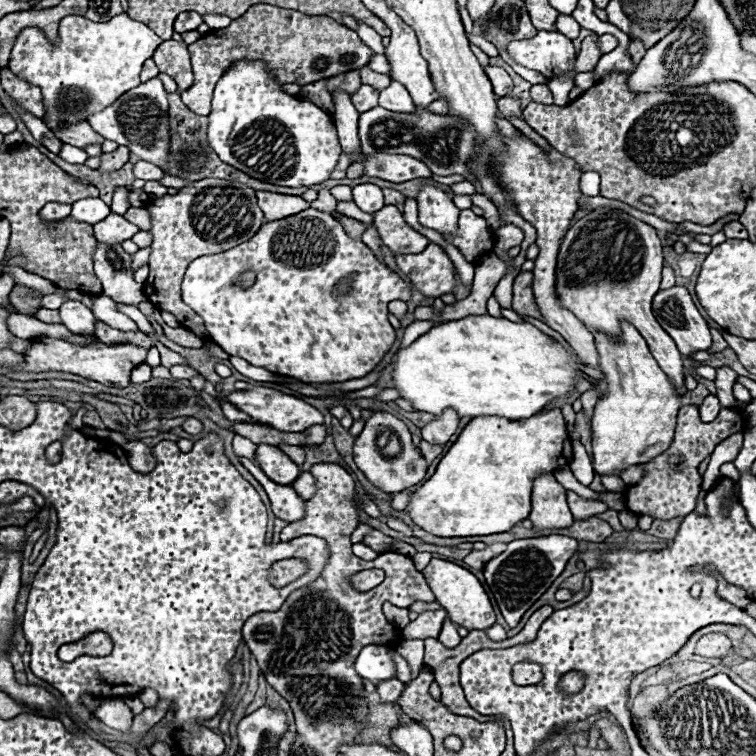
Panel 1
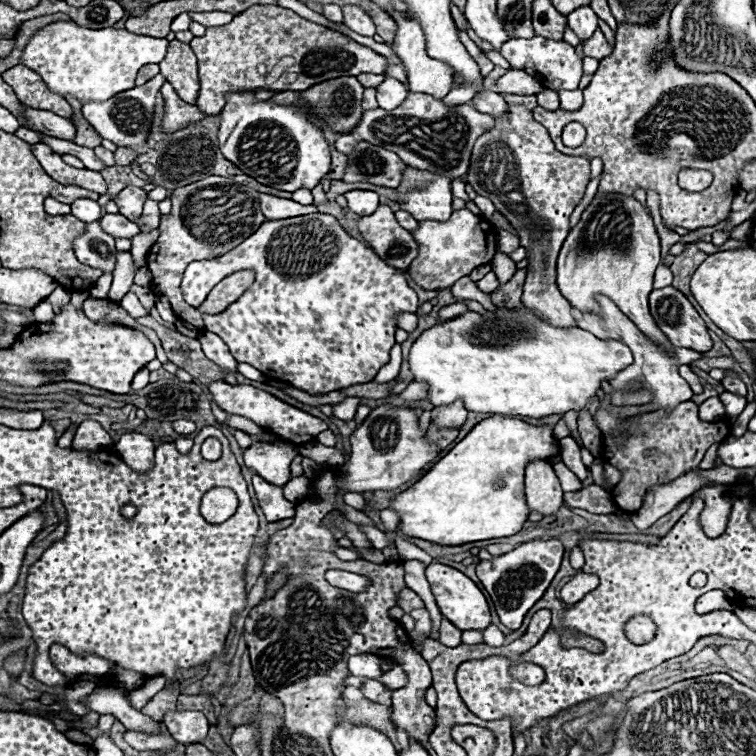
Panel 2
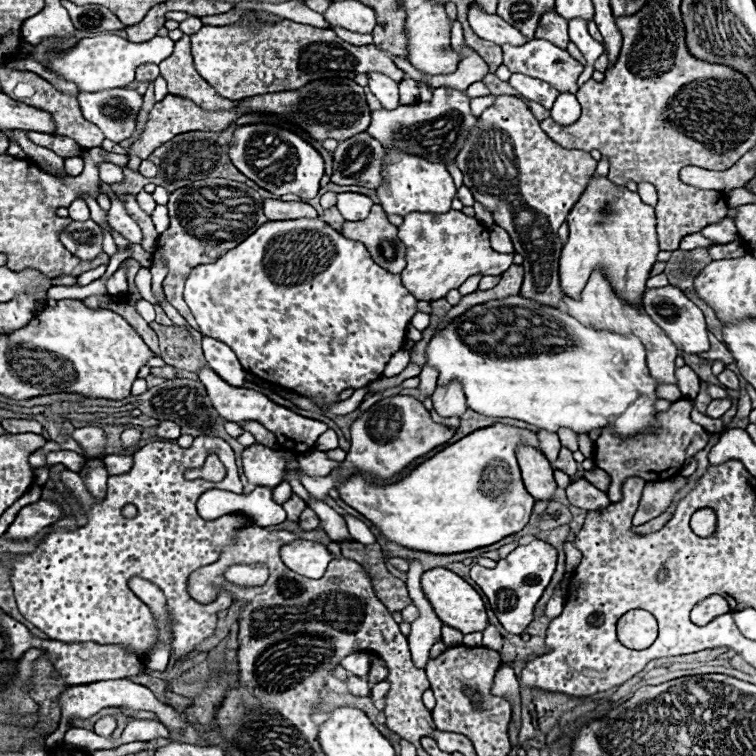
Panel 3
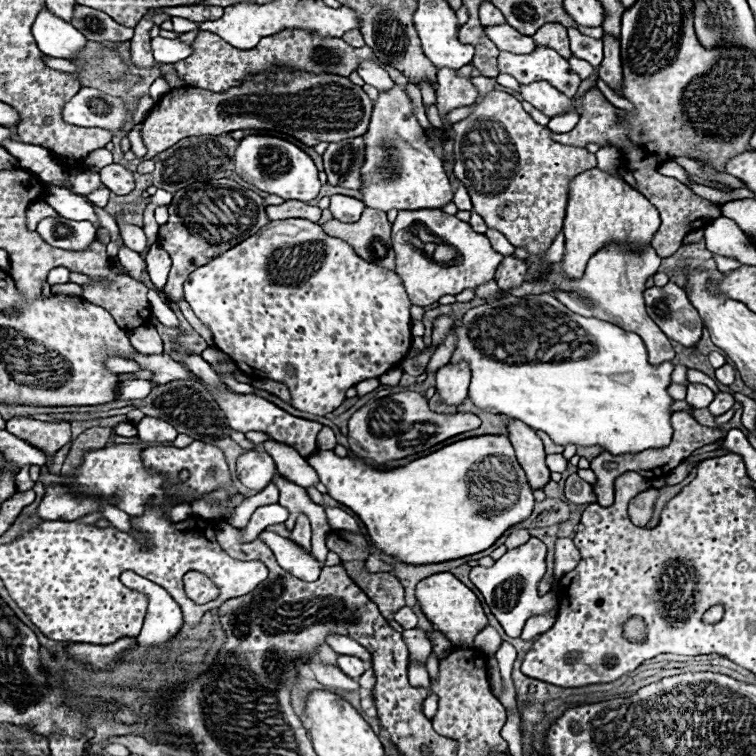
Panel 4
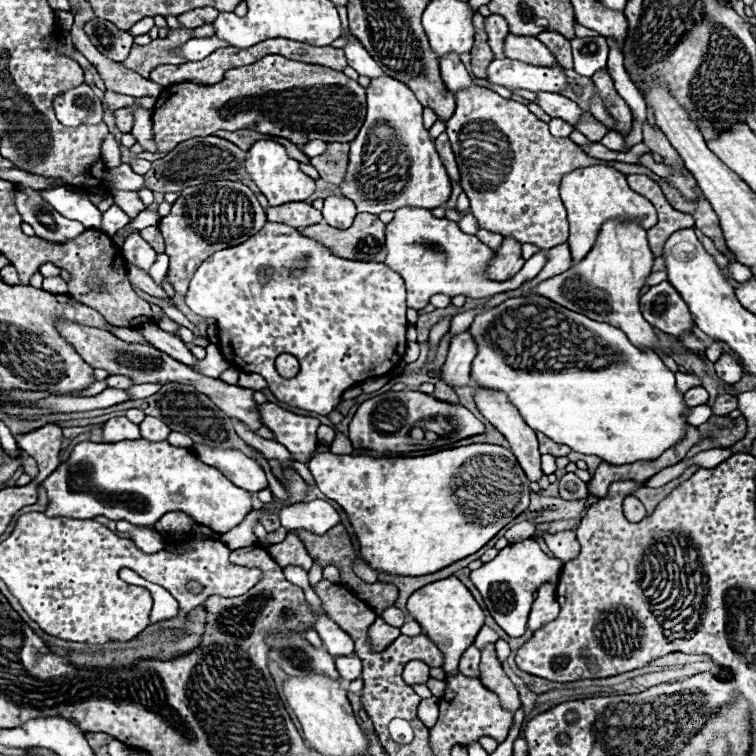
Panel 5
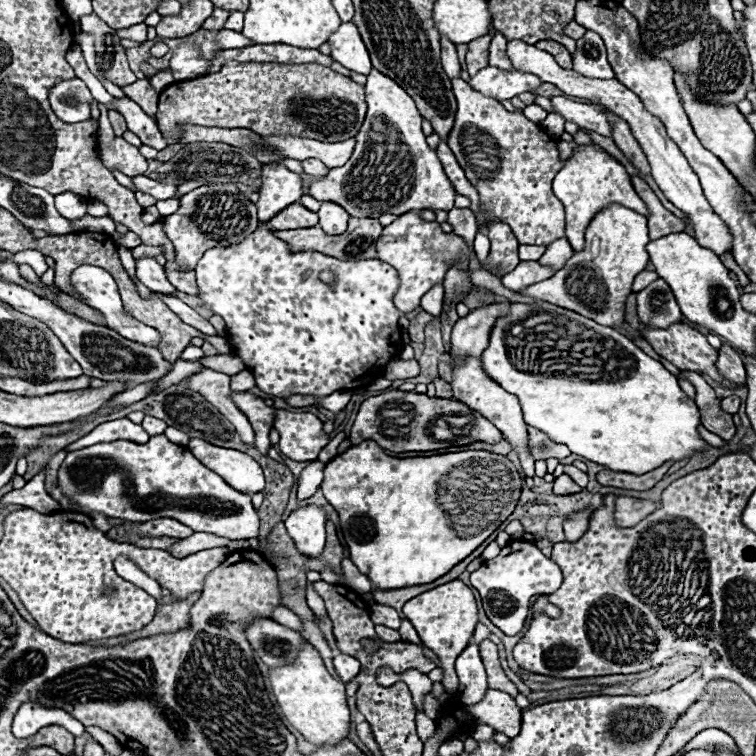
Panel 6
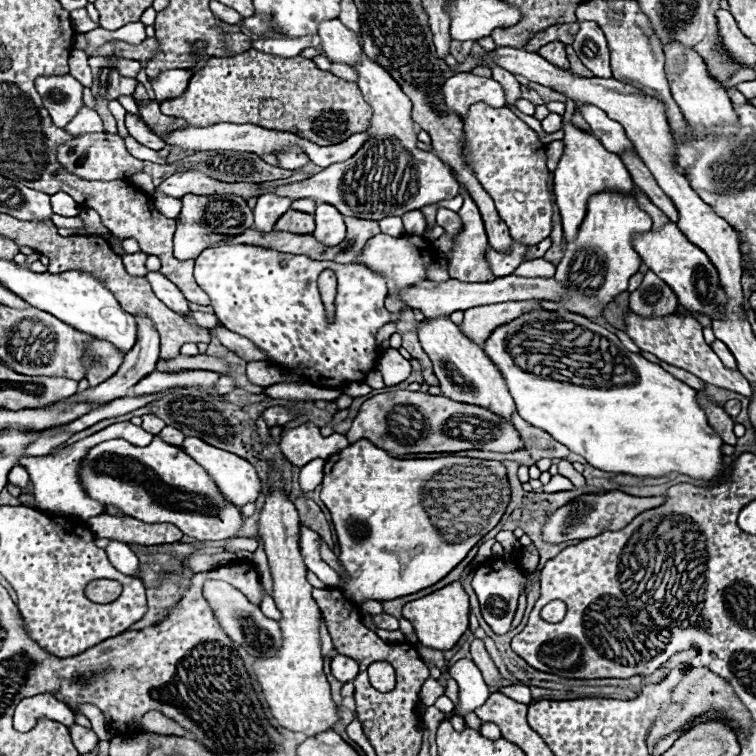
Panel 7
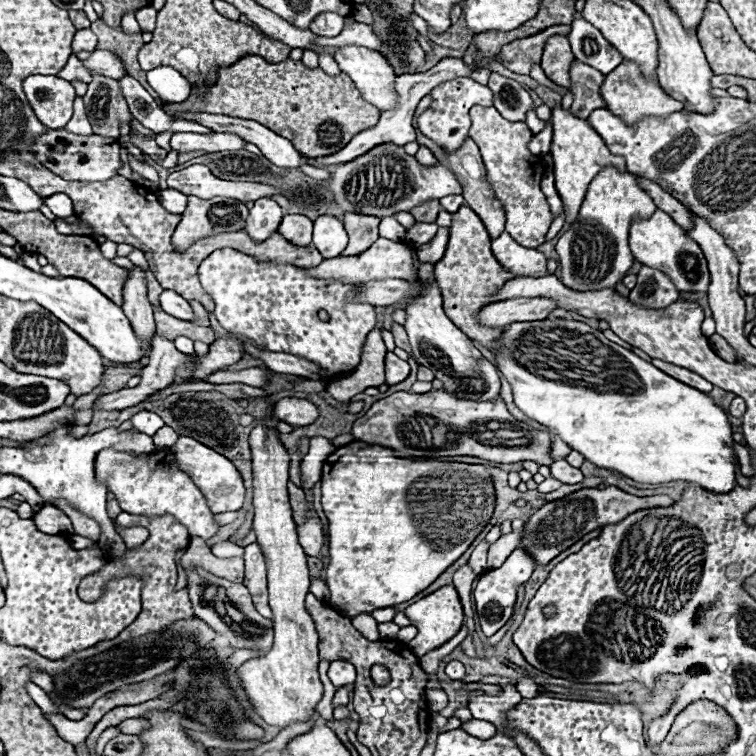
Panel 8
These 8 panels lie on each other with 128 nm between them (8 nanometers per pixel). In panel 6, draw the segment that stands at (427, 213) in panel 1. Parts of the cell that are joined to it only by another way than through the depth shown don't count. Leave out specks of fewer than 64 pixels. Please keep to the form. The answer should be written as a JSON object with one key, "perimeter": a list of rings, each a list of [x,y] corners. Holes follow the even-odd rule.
{"perimeter":[[[372,70],[366,82],[366,102],[368,114],[366,120],[356,136],[356,148],[350,160],[340,166],[332,168],[326,176],[314,180],[308,186],[308,196],[320,202],[338,202],[350,216],[354,218],[380,218],[382,214],[404,214],[406,210],[450,210],[454,206],[456,190],[444,174],[444,168],[436,156],[436,150],[428,148],[426,136],[422,134],[422,116],[416,110],[414,100],[386,74]]]}

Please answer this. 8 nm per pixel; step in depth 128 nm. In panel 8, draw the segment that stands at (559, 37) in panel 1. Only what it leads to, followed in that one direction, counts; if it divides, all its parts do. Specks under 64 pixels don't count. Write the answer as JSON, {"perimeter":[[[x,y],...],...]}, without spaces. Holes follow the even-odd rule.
{"perimeter":[[[454,78],[448,82],[442,82],[438,88],[430,92],[430,106],[424,110],[424,114],[418,116],[416,126],[418,130],[434,140],[438,146],[442,146],[446,152],[452,152],[462,146],[462,142],[468,138],[471,121],[469,119],[469,110],[472,106],[490,106],[492,104],[492,90],[488,86],[482,86],[470,78]]]}

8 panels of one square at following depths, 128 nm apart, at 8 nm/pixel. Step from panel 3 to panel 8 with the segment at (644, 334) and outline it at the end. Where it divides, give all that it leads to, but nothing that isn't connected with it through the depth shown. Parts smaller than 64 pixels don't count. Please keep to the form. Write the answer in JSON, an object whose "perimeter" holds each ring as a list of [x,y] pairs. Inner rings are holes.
{"perimeter":[[[602,168],[588,188],[578,218],[560,236],[556,252],[560,256],[562,282],[578,292],[614,288],[634,264],[628,248],[628,230],[636,216],[648,218],[656,210],[650,194],[640,186],[634,174],[614,168]]]}

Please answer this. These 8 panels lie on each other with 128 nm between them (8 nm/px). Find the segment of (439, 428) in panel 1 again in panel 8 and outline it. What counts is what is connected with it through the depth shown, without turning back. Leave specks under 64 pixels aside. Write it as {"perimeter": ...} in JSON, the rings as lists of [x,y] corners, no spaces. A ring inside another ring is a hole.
{"perimeter":[[[512,298],[506,302],[494,302],[480,310],[478,320],[484,326],[508,326],[512,322],[546,320],[550,312],[558,308],[552,298]]]}

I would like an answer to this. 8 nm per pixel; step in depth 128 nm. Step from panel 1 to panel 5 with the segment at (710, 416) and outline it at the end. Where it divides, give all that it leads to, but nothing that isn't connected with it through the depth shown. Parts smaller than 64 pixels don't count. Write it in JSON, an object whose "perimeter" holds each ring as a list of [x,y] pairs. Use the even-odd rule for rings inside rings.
{"perimeter":[[[720,394],[718,398],[716,398],[716,404],[712,406],[712,412],[716,414],[716,416],[728,416],[732,410],[736,410],[738,408],[738,400],[736,400],[736,396],[730,396],[730,394]]]}

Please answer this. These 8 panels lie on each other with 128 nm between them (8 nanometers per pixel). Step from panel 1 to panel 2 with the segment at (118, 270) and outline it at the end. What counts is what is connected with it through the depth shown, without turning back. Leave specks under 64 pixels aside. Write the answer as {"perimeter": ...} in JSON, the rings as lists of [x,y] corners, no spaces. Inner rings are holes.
{"perimeter":[[[98,222],[86,224],[84,234],[74,238],[74,252],[82,264],[92,268],[102,268],[104,272],[112,272],[116,264],[116,246],[114,238],[106,234]],[[132,292],[126,294],[126,300],[120,300],[120,306],[122,306],[130,316],[134,316],[134,318],[144,318],[144,316],[150,314],[150,312],[138,302],[136,294],[132,294]]]}

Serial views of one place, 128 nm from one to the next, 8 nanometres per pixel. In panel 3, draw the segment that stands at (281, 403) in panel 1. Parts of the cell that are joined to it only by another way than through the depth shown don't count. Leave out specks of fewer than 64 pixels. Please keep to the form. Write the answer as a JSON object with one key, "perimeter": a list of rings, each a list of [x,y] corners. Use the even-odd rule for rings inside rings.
{"perimeter":[[[202,368],[198,372],[200,376],[200,382],[206,386],[208,390],[208,396],[214,404],[214,408],[218,410],[218,414],[222,414],[222,418],[226,418],[228,422],[234,422],[238,426],[244,426],[246,422],[260,422],[266,430],[274,432],[276,438],[286,438],[286,442],[278,442],[282,448],[290,450],[290,452],[296,452],[296,454],[302,454],[302,452],[308,452],[316,446],[316,440],[320,434],[324,434],[328,430],[328,426],[324,422],[318,422],[318,420],[312,420],[312,418],[304,418],[300,414],[294,414],[292,410],[286,410],[278,404],[274,404],[268,396],[256,392],[256,390],[248,390],[248,388],[234,388],[230,384],[226,384],[212,368]]]}

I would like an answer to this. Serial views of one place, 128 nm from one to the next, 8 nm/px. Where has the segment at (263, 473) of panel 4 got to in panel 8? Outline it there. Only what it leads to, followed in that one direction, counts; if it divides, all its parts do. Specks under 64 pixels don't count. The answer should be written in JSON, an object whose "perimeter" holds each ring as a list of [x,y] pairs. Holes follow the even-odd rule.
{"perimeter":[[[180,436],[176,440],[176,444],[170,446],[168,450],[174,454],[178,468],[186,470],[190,474],[190,478],[194,478],[194,484],[202,490],[202,494],[206,494],[208,506],[210,506],[210,510],[214,510],[214,514],[236,512],[236,510],[242,508],[244,492],[246,492],[244,482],[242,482],[238,470],[234,468],[234,464],[228,458],[210,450],[208,446],[202,446],[200,442],[196,442],[194,438],[188,438],[188,436]]]}

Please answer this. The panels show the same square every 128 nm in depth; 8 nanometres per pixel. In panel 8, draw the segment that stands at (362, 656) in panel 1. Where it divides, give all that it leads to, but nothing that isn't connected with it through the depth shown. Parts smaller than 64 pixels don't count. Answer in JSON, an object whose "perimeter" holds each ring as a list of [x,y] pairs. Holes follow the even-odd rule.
{"perimeter":[[[336,660],[336,662],[330,662],[330,668],[328,668],[328,678],[334,686],[348,686],[354,682],[356,678],[356,668],[350,664],[350,662],[344,662],[344,660]]]}

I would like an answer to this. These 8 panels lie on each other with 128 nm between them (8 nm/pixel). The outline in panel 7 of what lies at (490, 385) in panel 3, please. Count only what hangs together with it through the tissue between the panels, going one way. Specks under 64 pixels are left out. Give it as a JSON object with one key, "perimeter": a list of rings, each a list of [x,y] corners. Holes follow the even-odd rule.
{"perimeter":[[[544,309],[524,314],[510,324],[496,328],[486,340],[484,352],[500,368],[512,398],[516,398],[518,414],[536,428],[552,434],[554,440],[568,446],[570,452],[580,454],[590,466],[604,472],[632,474],[632,476],[666,476],[670,472],[686,474],[694,480],[716,482],[724,476],[726,464],[722,460],[722,438],[708,424],[708,414],[698,402],[698,392],[684,382],[678,382],[672,374],[654,362],[648,362],[636,352],[626,350],[620,340],[574,312],[552,312]],[[532,322],[574,322],[584,330],[592,330],[602,338],[618,346],[618,358],[610,364],[592,366],[604,368],[602,388],[574,386],[570,382],[558,382],[540,378],[528,372],[530,356],[536,354],[536,334]]]}

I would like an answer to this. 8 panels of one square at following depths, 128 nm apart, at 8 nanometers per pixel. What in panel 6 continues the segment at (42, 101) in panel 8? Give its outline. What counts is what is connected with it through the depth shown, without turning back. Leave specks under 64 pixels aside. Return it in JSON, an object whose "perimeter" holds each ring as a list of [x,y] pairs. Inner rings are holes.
{"perimeter":[[[80,78],[54,84],[48,92],[48,100],[52,104],[54,114],[66,124],[84,122],[90,118],[92,94]]]}

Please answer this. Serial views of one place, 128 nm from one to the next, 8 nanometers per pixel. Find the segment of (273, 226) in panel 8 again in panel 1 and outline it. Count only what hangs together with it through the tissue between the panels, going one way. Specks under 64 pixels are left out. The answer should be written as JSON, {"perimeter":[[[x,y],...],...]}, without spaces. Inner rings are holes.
{"perimeter":[[[236,62],[218,80],[212,98],[212,112],[208,114],[208,142],[222,162],[262,182],[288,188],[326,182],[330,178],[330,172],[336,168],[338,156],[342,152],[336,126],[330,116],[310,102],[284,94],[280,90],[280,84],[274,82],[272,74],[264,68],[262,62]]]}

